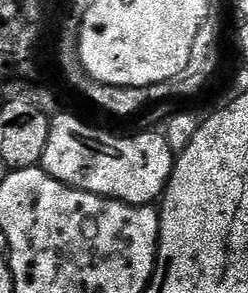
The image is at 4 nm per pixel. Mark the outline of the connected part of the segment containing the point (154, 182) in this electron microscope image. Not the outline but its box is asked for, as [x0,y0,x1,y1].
[39,111,175,206]

